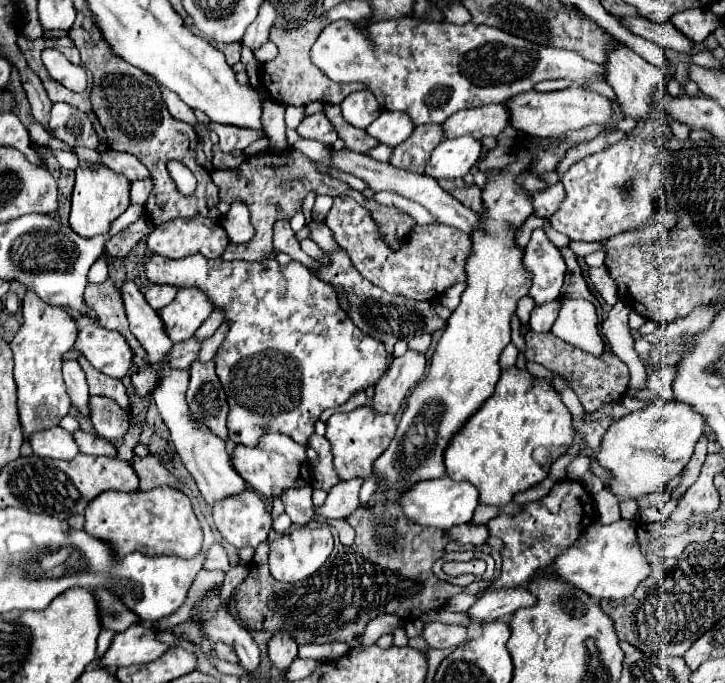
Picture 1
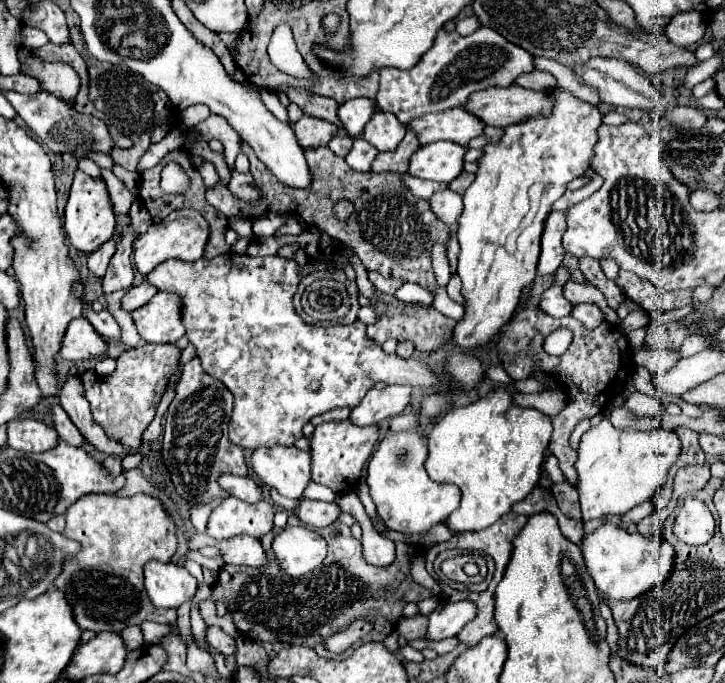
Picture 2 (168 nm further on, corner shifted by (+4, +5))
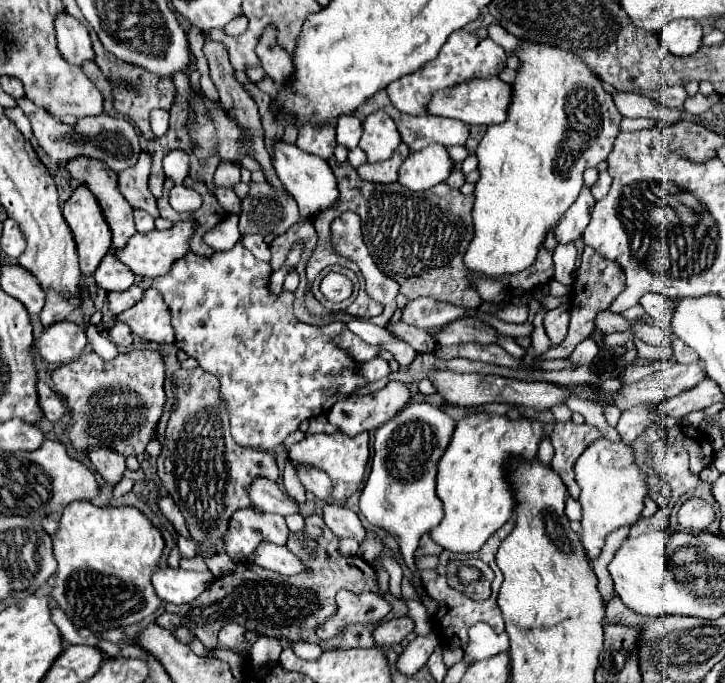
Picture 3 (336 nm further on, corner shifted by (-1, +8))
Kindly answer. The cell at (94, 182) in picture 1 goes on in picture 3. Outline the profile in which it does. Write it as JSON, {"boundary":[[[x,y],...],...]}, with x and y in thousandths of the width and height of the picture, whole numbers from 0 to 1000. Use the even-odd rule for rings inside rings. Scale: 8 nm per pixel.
{"boundary":[[[109,271],[98,291],[87,300],[87,318],[95,327],[101,347],[106,353],[106,370],[109,370],[109,388],[112,388],[112,400],[114,403],[126,403],[137,382],[142,379],[142,373],[153,365],[153,335],[148,329],[148,321],[137,303],[137,294],[131,291],[131,286],[126,286],[120,271]]]}

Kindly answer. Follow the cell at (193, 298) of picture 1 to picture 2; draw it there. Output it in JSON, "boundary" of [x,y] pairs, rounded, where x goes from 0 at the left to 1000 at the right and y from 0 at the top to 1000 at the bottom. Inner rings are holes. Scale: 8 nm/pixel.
{"boundary":[[[218,428],[201,448],[182,457],[182,469],[201,501],[240,504],[254,492],[248,469],[248,436],[232,428]]]}

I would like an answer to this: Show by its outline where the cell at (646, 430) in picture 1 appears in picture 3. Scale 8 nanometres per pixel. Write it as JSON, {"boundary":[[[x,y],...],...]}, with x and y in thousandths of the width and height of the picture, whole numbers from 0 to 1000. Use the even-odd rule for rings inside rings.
{"boundary":[[[818,646],[807,663],[793,678],[793,704],[801,713],[799,734],[804,739],[804,780],[801,795],[812,818],[823,816],[834,798],[834,786],[857,769],[876,766],[887,748],[887,734],[895,725],[895,710],[890,707],[890,693],[881,687],[876,660],[859,646]]]}

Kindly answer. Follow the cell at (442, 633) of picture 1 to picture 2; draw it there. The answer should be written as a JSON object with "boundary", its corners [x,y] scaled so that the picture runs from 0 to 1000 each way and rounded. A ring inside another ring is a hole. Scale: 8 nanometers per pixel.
{"boundary":[[[574,899],[568,905],[554,905],[549,911],[549,917],[546,917],[546,925],[549,925],[549,931],[554,931],[554,934],[560,934],[566,940],[566,937],[585,934],[588,919],[590,919],[590,905]]]}

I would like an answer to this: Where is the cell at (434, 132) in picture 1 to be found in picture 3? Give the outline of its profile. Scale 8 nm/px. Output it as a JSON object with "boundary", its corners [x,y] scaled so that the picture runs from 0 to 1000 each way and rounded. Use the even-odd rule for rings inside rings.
{"boundary":[[[553,209],[539,233],[520,236],[520,239],[503,239],[492,247],[492,253],[501,262],[514,265],[514,268],[545,268],[550,259],[550,245],[561,227],[564,227],[564,215],[559,209]]]}

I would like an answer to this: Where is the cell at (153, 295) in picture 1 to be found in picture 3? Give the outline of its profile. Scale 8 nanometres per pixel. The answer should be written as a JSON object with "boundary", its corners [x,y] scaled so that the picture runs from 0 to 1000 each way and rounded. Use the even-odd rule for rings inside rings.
{"boundary":[[[181,417],[175,426],[156,426],[150,429],[150,455],[164,461],[167,455],[183,449],[189,441],[194,441],[200,432],[200,423],[192,417]]]}

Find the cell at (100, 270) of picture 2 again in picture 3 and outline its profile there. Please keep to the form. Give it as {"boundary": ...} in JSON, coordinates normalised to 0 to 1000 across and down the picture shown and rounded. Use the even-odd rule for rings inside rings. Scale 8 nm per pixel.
{"boundary":[[[148,370],[142,376],[142,382],[137,385],[128,406],[148,426],[178,423],[183,417],[183,411],[186,411],[183,397],[178,397],[178,391],[172,391],[156,370]]]}

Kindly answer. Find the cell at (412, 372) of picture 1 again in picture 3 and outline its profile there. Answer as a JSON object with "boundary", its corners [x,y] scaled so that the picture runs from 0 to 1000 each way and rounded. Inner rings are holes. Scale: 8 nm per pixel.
{"boundary":[[[537,558],[528,570],[501,578],[481,581],[462,590],[451,602],[451,613],[468,625],[476,637],[495,637],[498,631],[517,631],[526,619],[534,619],[559,596],[567,584],[567,572],[553,558]]]}

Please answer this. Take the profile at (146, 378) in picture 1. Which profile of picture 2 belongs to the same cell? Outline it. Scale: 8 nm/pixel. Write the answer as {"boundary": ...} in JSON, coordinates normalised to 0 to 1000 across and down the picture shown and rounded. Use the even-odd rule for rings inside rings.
{"boundary":[[[199,504],[193,510],[174,512],[163,521],[163,536],[152,551],[135,551],[127,542],[110,548],[116,580],[124,589],[127,612],[143,627],[149,641],[166,647],[182,659],[196,650],[196,635],[210,618],[218,589],[229,571],[232,553],[248,530],[248,512],[240,504]]]}

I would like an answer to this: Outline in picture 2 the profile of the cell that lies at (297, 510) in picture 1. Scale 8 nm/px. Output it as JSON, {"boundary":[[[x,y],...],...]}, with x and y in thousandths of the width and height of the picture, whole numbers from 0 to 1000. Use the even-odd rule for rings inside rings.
{"boundary":[[[414,732],[414,741],[406,747],[411,753],[411,758],[428,770],[428,773],[450,773],[455,767],[461,767],[469,755],[469,744],[466,738],[452,738],[452,735],[439,735],[439,732]]]}

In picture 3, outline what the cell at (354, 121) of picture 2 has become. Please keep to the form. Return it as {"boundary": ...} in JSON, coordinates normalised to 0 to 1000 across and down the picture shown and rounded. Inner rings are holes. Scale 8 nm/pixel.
{"boundary":[[[470,168],[462,186],[465,186],[465,209],[476,212],[479,218],[492,215],[495,201],[498,201],[498,186],[501,186],[492,168]]]}

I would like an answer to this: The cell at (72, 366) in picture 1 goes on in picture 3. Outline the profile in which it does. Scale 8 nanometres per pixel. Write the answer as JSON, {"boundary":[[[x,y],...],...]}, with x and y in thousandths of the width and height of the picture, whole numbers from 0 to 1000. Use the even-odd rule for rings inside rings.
{"boundary":[[[123,654],[120,660],[128,684],[153,707],[164,707],[172,690],[172,666],[150,657],[150,654]]]}

